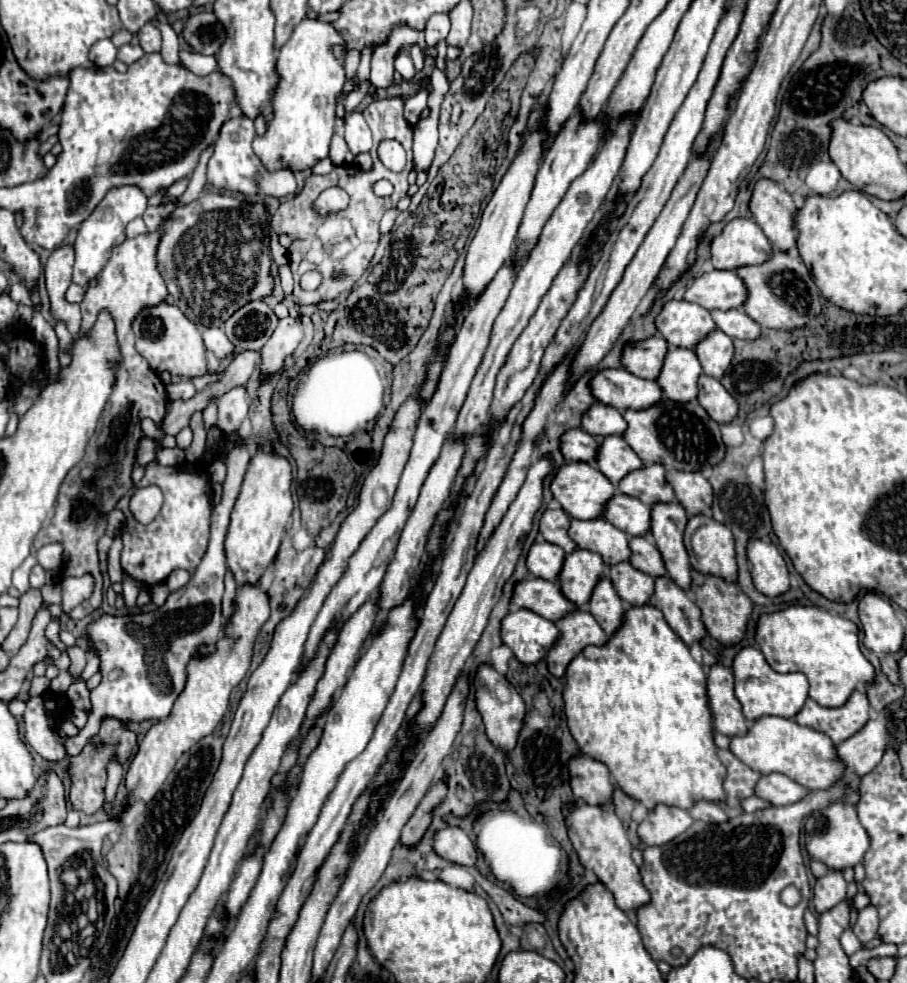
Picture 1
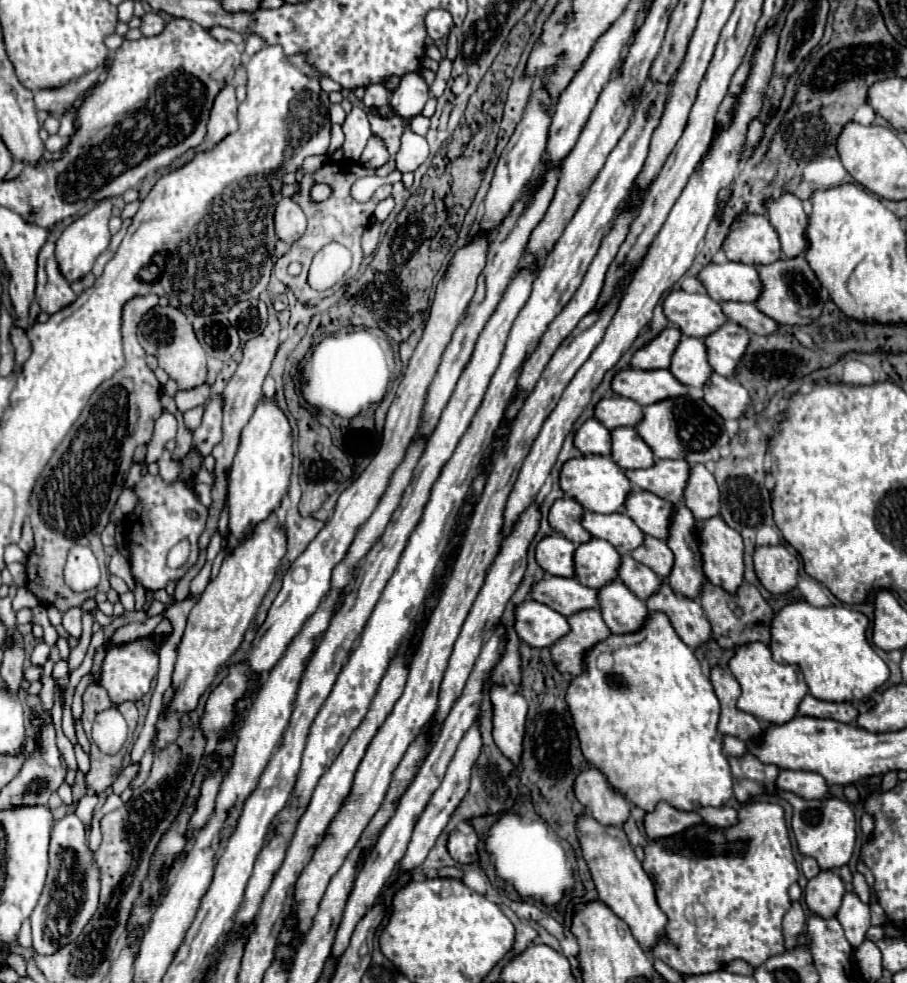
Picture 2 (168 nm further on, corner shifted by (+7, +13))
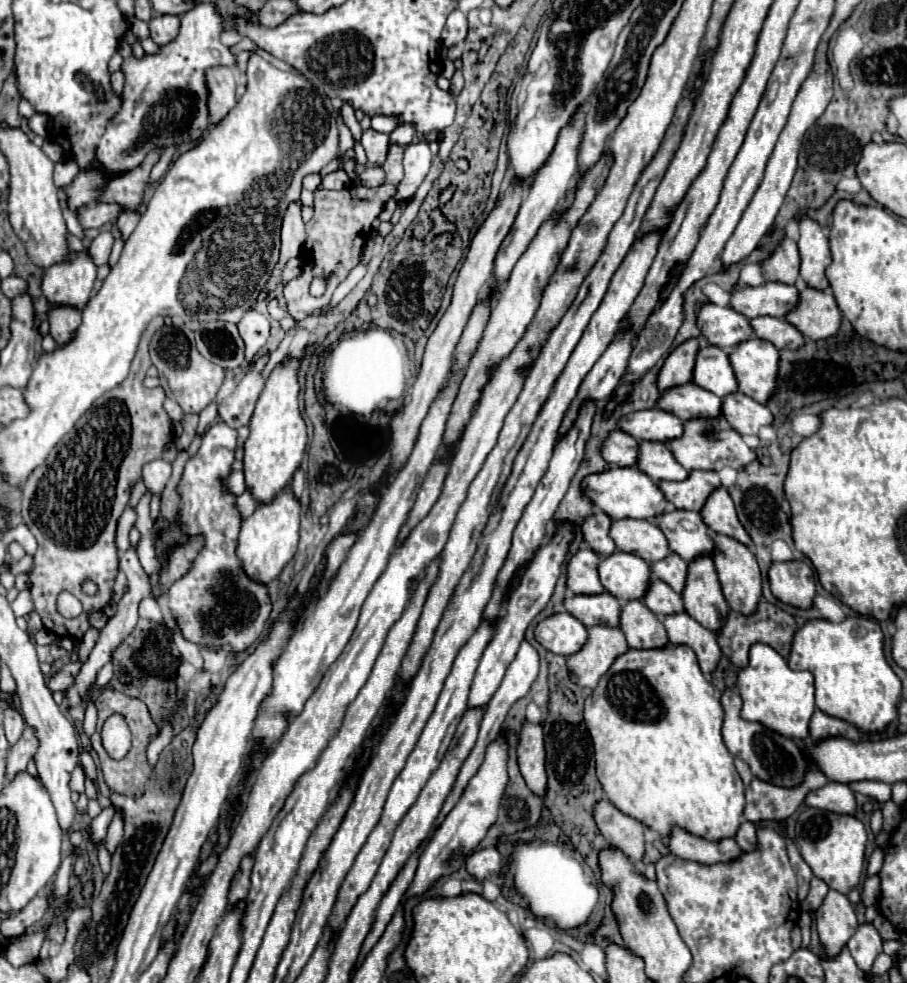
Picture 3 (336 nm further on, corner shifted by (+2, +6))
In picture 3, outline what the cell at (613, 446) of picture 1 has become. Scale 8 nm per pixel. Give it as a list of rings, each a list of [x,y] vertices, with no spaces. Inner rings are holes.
[[[640,442],[640,454],[636,468],[644,472],[654,482],[658,480],[684,480],[688,476],[686,468],[682,468],[668,446],[664,442]]]

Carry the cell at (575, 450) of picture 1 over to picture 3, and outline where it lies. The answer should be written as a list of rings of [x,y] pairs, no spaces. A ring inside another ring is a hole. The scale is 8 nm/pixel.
[[[614,430],[602,444],[602,458],[610,466],[634,466],[638,452],[638,440],[622,430]]]

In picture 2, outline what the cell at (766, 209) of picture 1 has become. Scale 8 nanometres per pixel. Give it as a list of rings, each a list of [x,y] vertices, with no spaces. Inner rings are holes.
[[[783,193],[779,199],[769,199],[765,215],[779,233],[785,259],[795,259],[809,249],[807,239],[809,219],[807,213],[803,211],[801,201],[795,195]]]

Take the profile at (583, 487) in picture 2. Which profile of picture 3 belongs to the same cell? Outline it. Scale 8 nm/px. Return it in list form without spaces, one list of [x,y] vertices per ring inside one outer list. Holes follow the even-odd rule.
[[[636,466],[628,468],[608,468],[604,472],[594,472],[588,474],[582,480],[582,492],[586,498],[594,502],[600,510],[604,510],[612,520],[620,518],[644,518],[650,520],[666,510],[666,500],[664,494],[660,492],[658,484],[650,480],[644,472],[640,472]]]

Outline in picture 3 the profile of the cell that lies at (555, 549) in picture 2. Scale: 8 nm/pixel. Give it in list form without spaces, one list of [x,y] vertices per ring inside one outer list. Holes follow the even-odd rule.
[[[586,544],[578,548],[578,552],[568,560],[566,570],[566,586],[574,594],[600,594],[604,592],[604,586],[598,578],[598,562],[600,556],[594,554]]]

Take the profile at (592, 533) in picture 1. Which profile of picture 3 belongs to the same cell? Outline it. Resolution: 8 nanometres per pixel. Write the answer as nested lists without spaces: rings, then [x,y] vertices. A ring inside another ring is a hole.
[[[616,520],[612,522],[610,538],[616,542],[618,550],[638,554],[646,562],[662,560],[670,552],[664,534],[650,520]]]

